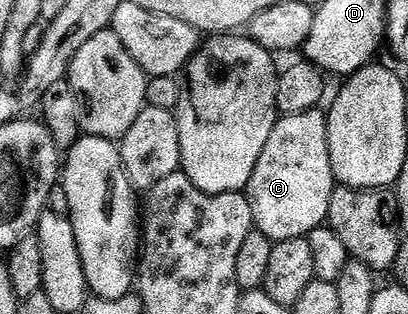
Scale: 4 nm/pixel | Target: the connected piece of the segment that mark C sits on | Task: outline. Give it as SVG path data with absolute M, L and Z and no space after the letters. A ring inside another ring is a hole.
M326 113L282 115L249 179L247 195L256 231L274 242L308 237L328 221L334 187Z

